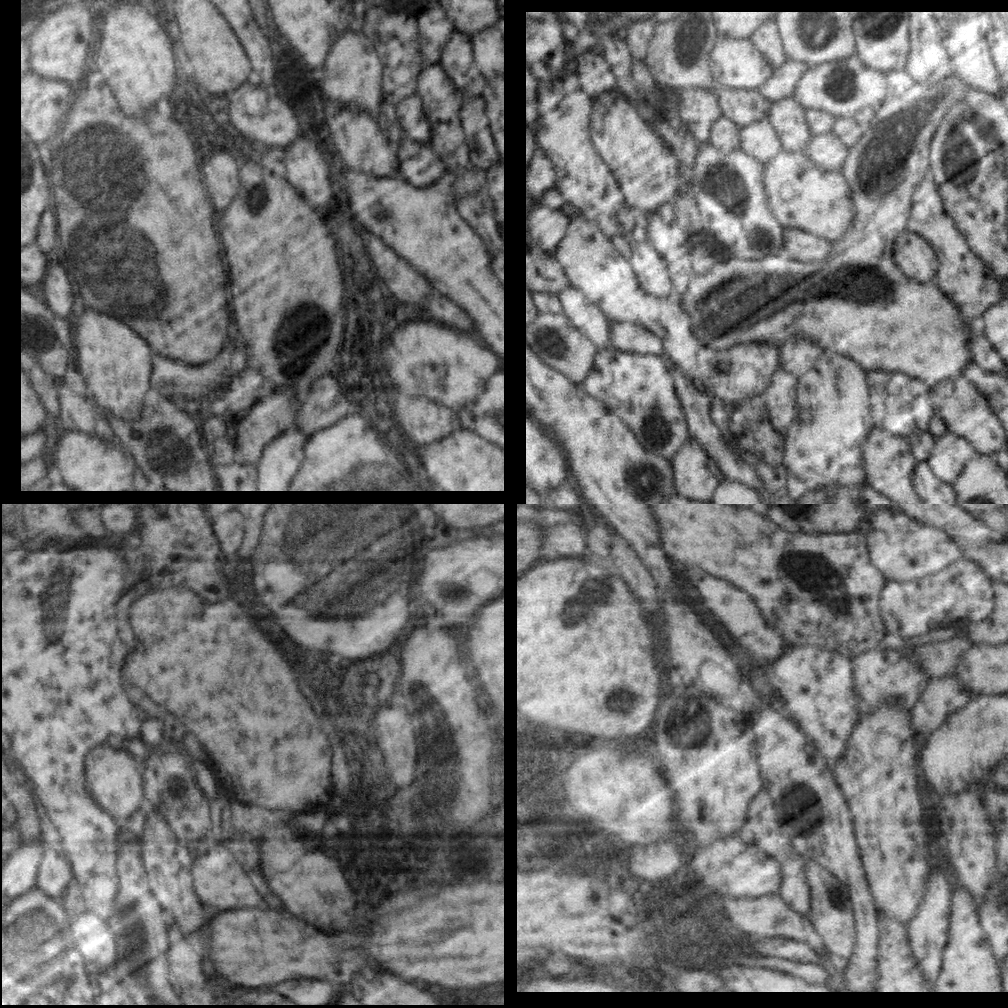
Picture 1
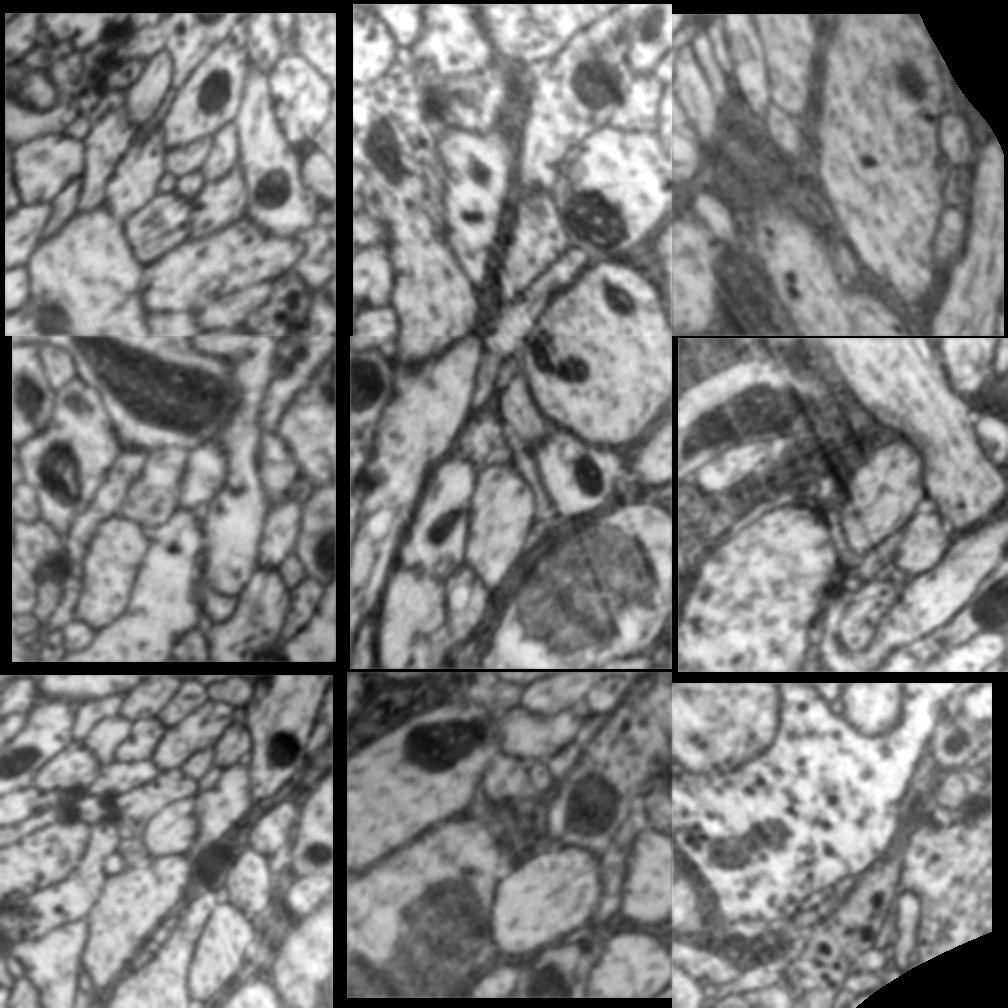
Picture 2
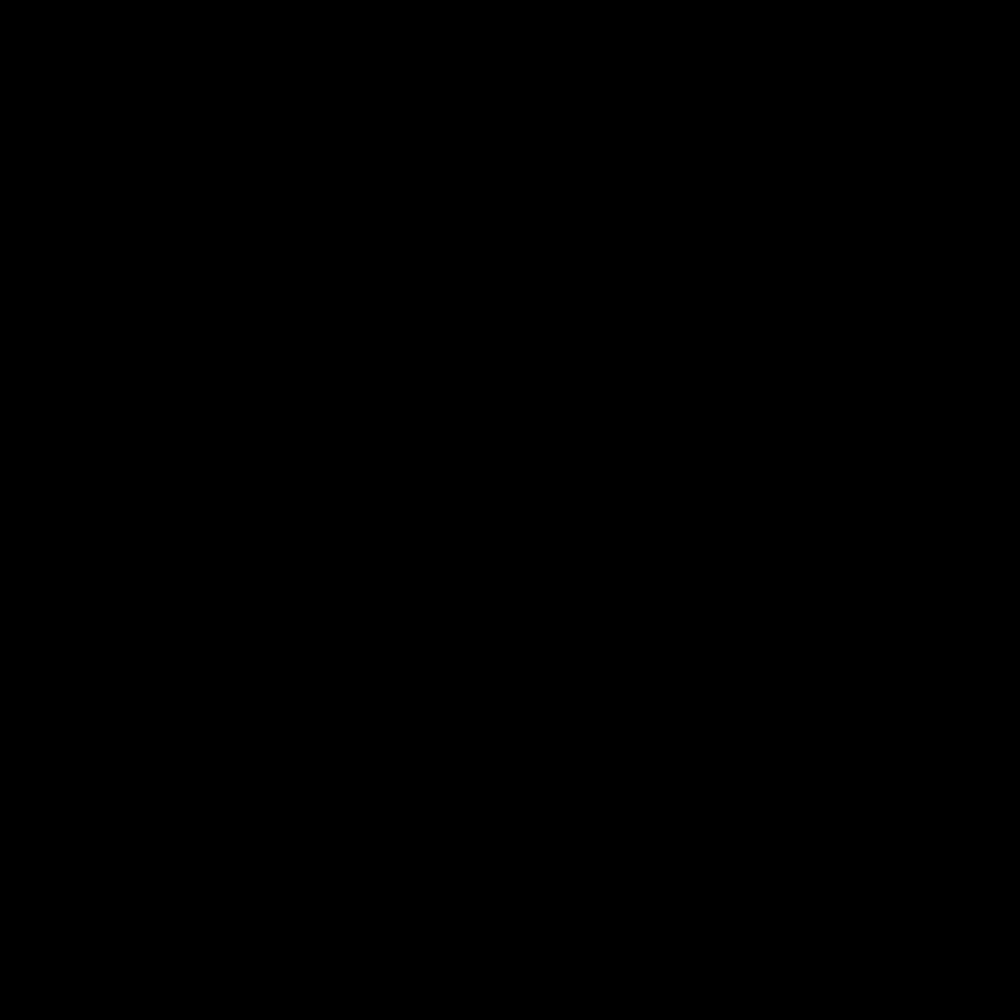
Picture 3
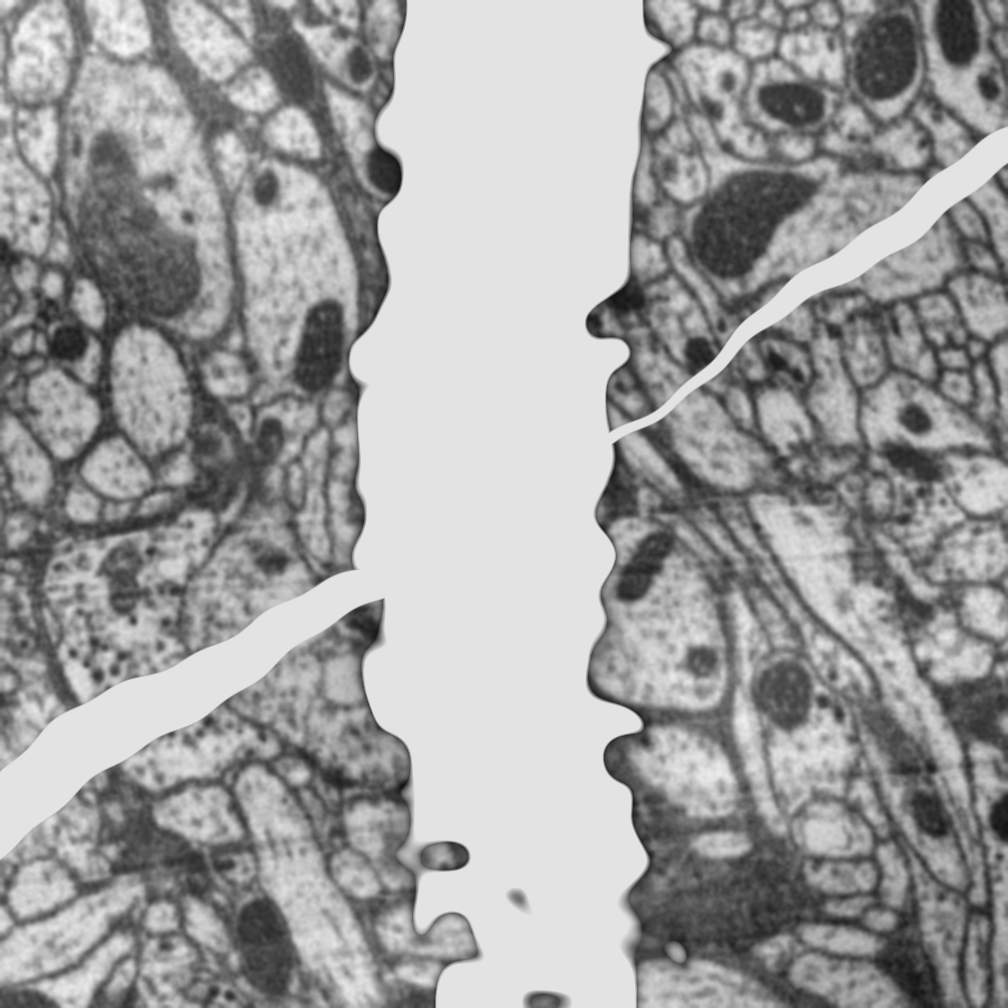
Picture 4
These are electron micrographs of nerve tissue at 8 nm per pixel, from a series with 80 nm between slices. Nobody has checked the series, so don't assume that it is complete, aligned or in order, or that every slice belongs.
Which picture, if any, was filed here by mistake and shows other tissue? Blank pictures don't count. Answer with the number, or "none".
none

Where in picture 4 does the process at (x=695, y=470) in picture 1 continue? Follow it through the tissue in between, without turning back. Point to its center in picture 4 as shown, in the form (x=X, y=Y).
(x=738, y=400)

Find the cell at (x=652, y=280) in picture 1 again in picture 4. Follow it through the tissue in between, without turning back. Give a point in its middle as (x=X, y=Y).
(x=666, y=220)

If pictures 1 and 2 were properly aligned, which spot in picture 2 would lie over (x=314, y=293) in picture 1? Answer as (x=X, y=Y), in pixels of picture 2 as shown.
(x=382, y=761)

